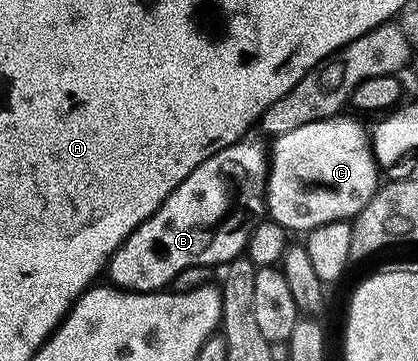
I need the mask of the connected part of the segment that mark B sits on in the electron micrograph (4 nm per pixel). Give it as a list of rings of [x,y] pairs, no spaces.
[[[241,140],[214,152],[186,180],[166,196],[164,203],[130,236],[124,238],[112,257],[108,259],[106,278],[113,287],[138,294],[150,294],[171,287],[180,272],[191,266],[206,265],[223,267],[232,259],[241,257],[247,251],[248,241],[259,222],[266,218],[266,195],[268,193],[268,159],[270,150],[260,142]]]

